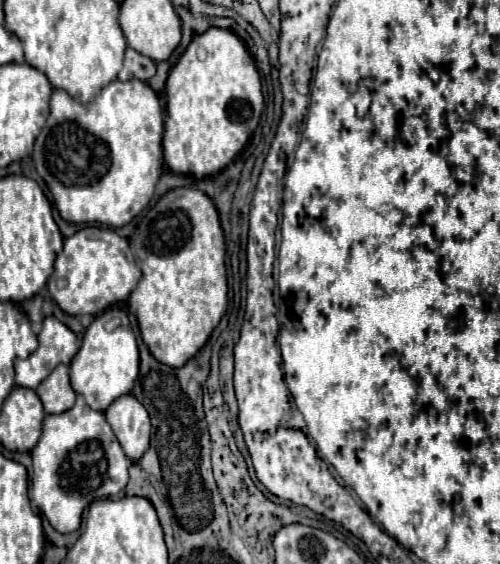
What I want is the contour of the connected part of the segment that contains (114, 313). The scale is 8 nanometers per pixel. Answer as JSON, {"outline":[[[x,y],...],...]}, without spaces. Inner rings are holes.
{"outline":[[[109,308],[91,322],[69,370],[73,390],[85,396],[91,410],[97,412],[105,412],[113,400],[133,390],[133,384],[139,377],[139,349],[127,314],[123,310]]]}

